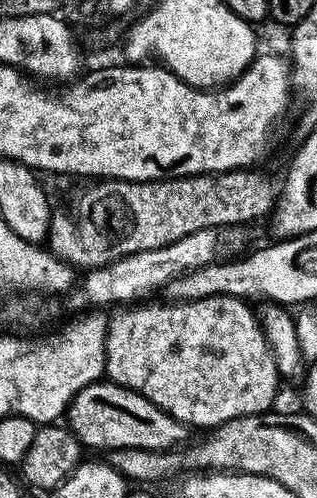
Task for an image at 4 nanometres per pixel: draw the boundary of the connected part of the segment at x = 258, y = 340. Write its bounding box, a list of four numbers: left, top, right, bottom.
[106,295,281,429]

